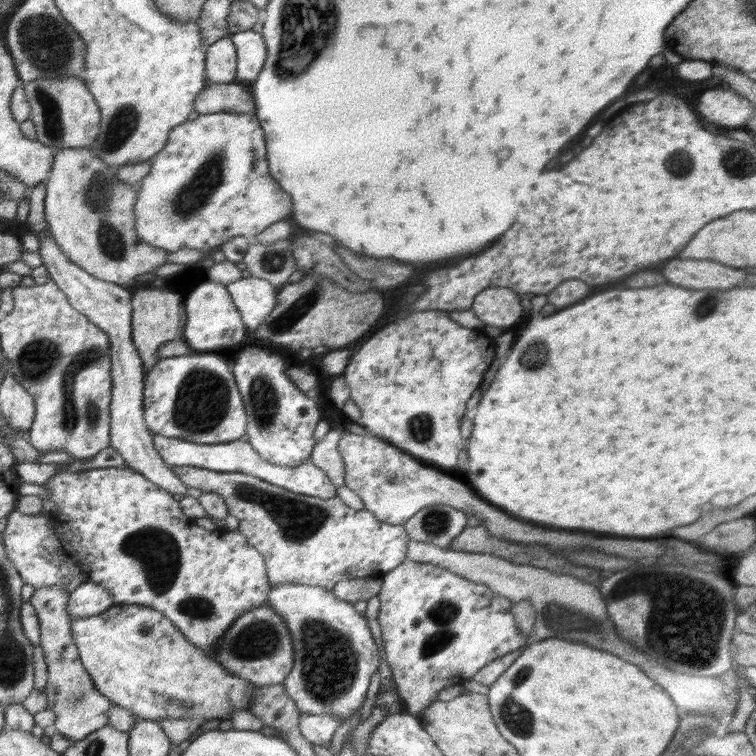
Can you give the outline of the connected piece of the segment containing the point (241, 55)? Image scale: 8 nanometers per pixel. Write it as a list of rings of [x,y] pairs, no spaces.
[[[246,30],[230,35],[237,50],[236,78],[254,82],[262,71],[267,57],[267,46],[260,32]]]

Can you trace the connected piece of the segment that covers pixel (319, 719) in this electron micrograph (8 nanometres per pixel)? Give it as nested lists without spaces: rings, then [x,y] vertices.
[[[310,714],[299,721],[299,729],[306,740],[318,746],[330,746],[340,720],[332,714]]]

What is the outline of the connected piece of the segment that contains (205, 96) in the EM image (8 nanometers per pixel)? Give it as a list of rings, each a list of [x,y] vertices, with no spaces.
[[[207,81],[206,86],[194,99],[194,111],[199,114],[215,112],[255,112],[255,102],[250,92],[241,85]]]

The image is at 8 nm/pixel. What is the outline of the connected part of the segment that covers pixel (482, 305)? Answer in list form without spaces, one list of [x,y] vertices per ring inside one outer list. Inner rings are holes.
[[[492,286],[476,294],[470,309],[485,324],[509,330],[522,316],[520,299],[520,295],[514,294],[508,288]]]

